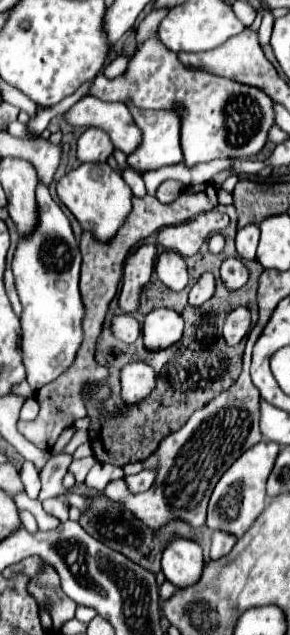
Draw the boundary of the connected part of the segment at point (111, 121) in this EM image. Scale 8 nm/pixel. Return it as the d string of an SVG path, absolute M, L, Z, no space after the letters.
M86 95L64 113L64 119L72 127L96 127L108 133L114 147L122 149L126 155L138 145L138 129L126 105L106 103Z

